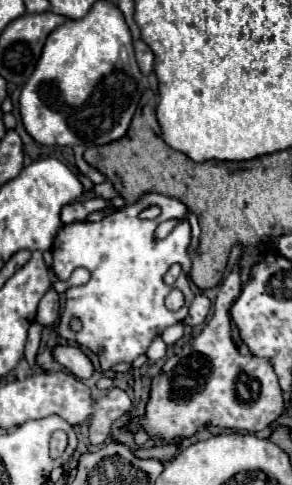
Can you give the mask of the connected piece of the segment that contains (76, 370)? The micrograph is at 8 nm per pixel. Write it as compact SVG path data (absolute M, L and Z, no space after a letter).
M53 346L53 358L67 368L71 374L75 374L77 378L89 378L93 374L93 364L91 360L81 352L78 346Z

